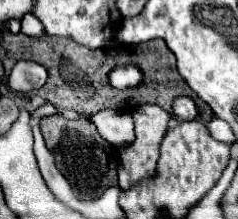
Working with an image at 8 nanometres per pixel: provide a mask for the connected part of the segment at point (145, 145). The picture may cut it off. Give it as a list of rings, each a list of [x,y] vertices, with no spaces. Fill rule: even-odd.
[[[146,104],[133,110],[135,140],[133,146],[121,150],[119,164],[119,188],[127,190],[143,178],[155,174],[159,160],[161,138],[167,134],[171,115],[160,106]]]

